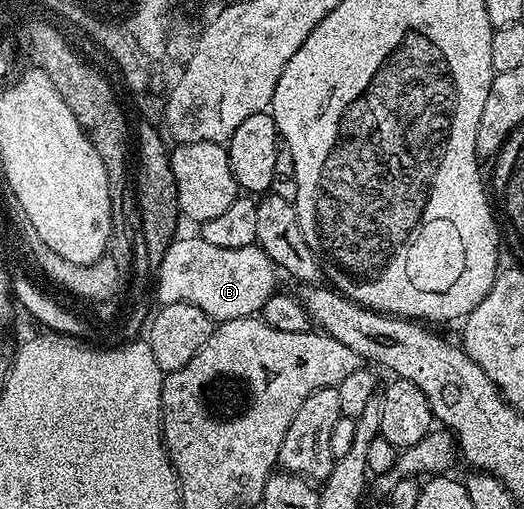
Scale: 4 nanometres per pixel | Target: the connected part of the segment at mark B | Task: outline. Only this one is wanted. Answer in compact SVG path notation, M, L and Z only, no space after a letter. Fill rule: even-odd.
M176 237L153 274L153 294L162 305L193 304L216 323L258 315L265 300L276 293L281 279L275 262L256 244L245 248L216 248L201 237Z

